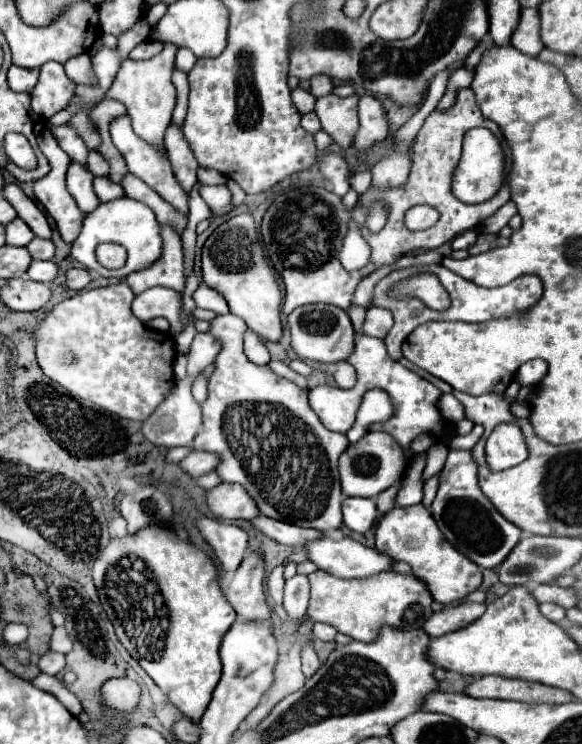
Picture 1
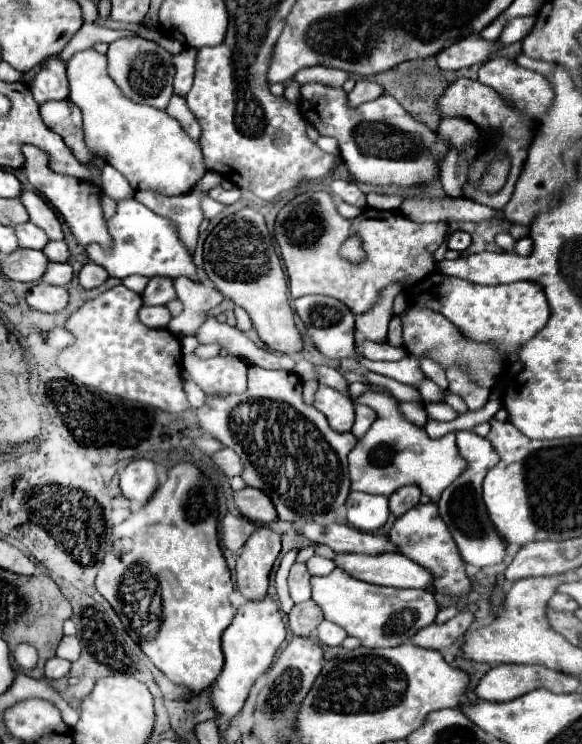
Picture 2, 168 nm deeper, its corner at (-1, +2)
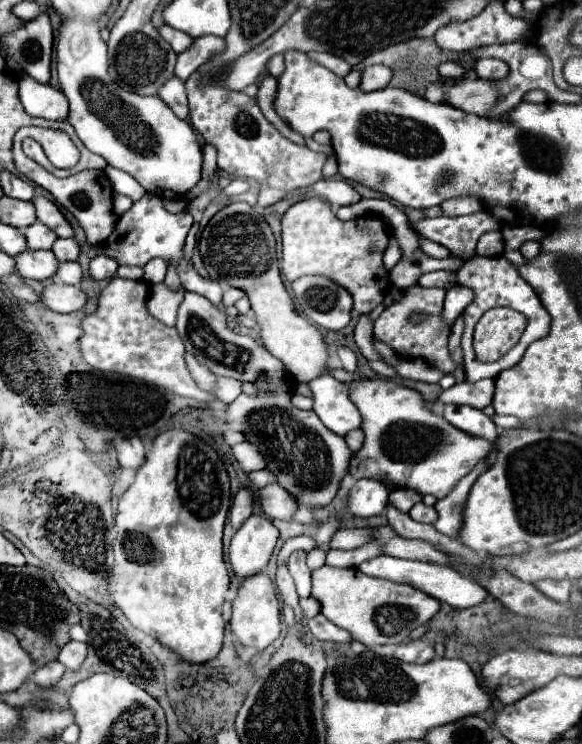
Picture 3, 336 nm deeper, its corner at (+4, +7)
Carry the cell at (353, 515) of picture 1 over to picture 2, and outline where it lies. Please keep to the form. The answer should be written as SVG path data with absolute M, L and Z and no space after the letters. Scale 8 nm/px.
M350 492L346 508L348 508L348 524L364 532L376 532L380 526L384 526L390 514L388 498L366 492Z

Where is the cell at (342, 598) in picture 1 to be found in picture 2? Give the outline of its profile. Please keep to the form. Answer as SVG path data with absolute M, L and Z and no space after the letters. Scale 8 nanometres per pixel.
M334 568L328 576L312 576L312 600L322 608L324 618L342 626L348 636L358 638L366 648L390 648L406 644L420 628L434 622L438 604L428 590L404 590L374 586Z

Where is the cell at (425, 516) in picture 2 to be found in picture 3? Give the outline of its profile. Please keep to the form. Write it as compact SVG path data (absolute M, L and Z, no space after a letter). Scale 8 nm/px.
M417 503L413 505L413 509L409 511L411 519L419 521L419 523L435 523L437 521L437 511L433 507L427 507L423 503Z

